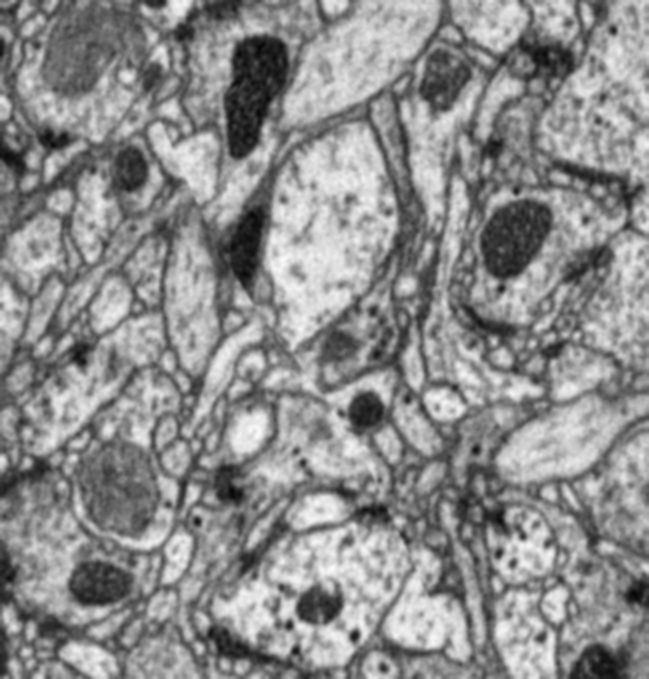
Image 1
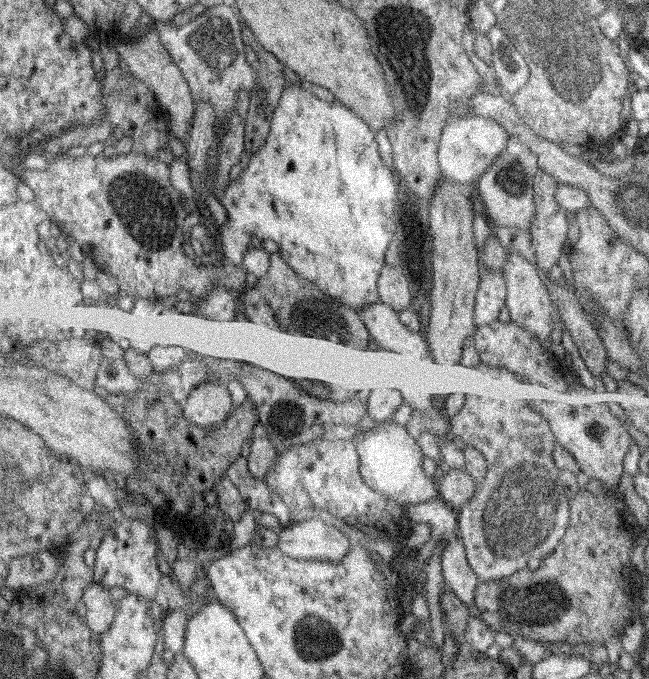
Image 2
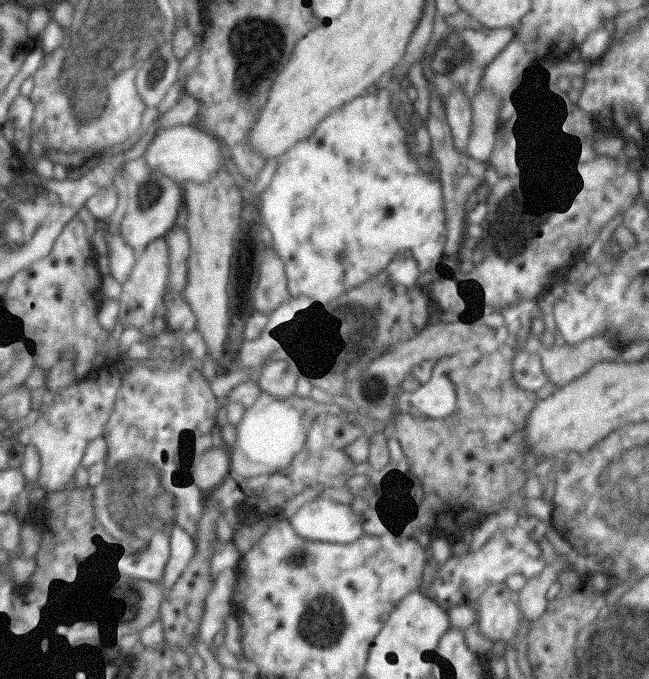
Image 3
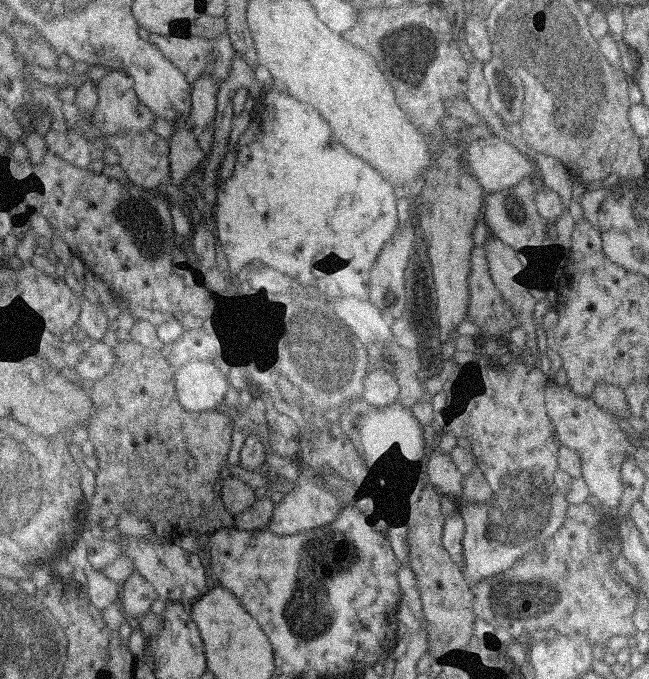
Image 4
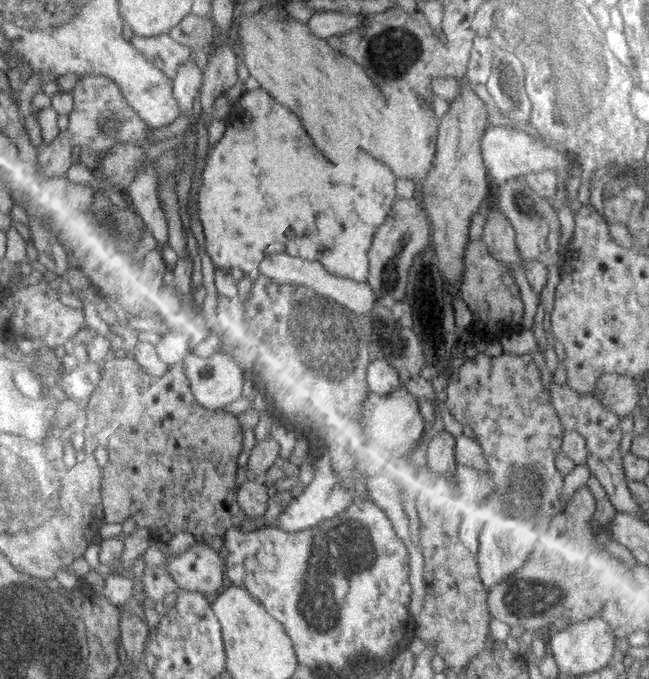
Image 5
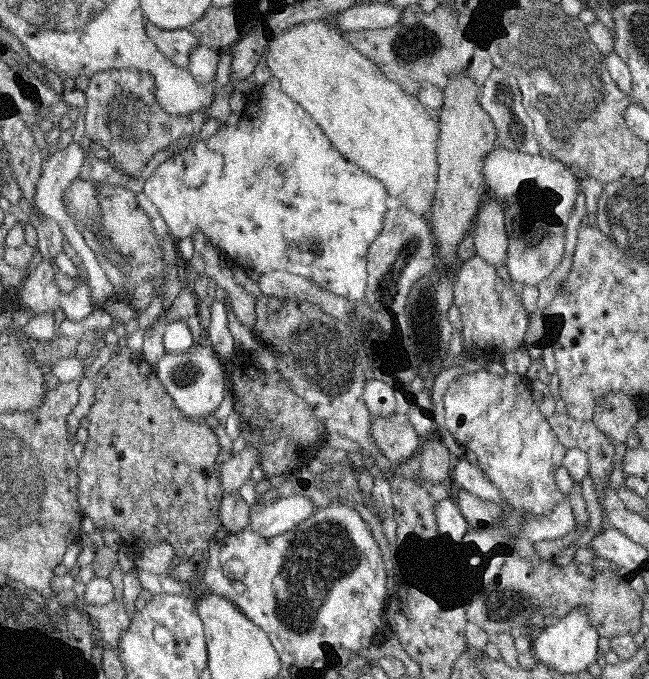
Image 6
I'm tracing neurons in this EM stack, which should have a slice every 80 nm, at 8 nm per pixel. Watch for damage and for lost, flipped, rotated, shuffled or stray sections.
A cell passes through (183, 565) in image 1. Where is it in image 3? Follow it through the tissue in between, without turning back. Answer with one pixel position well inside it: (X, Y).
(182, 550)

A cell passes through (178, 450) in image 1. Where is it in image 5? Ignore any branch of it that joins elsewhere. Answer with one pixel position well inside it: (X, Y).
(441, 447)

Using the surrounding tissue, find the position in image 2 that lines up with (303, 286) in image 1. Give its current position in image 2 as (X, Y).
(353, 262)

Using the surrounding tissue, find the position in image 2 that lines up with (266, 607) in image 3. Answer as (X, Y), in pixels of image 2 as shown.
(367, 621)

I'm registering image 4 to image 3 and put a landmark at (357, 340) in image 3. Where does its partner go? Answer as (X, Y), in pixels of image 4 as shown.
(304, 347)

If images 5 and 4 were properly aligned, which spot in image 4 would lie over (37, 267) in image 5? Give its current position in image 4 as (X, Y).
(39, 251)

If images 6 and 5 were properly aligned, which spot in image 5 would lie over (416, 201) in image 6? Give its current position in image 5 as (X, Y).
(418, 185)

